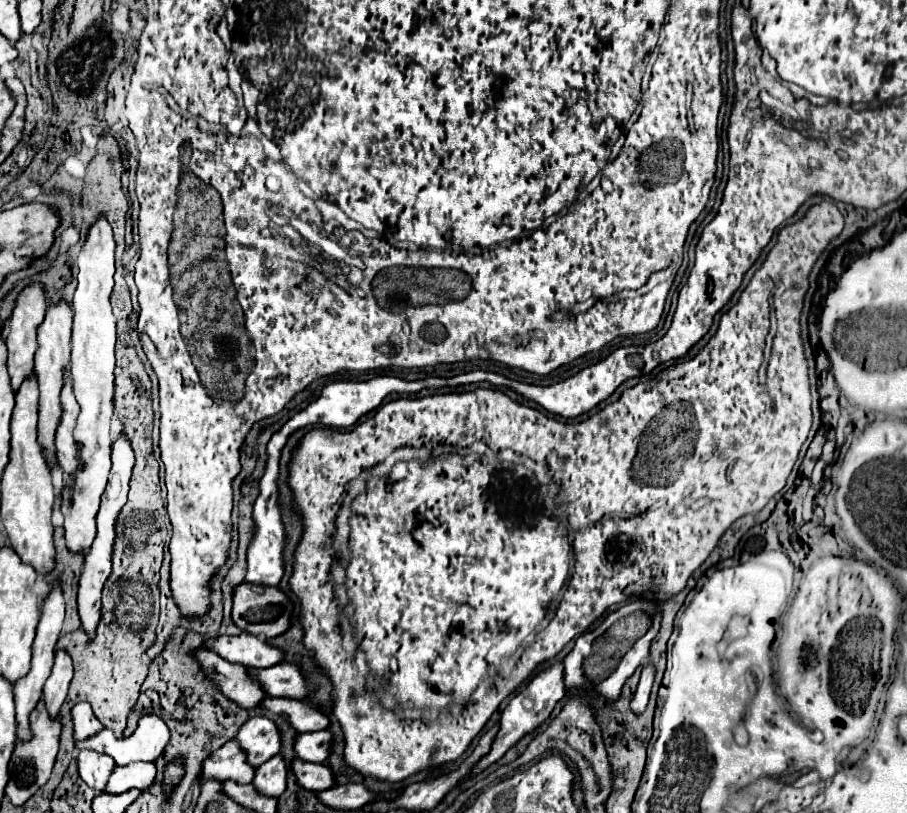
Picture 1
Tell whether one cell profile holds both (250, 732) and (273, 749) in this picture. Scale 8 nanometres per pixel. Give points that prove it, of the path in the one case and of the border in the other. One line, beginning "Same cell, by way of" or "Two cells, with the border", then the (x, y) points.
Same cell, by way of (248, 735), (260, 743)

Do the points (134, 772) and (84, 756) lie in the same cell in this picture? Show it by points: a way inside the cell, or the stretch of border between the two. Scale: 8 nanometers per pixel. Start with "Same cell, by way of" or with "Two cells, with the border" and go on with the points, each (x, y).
Two cells, with the border (101, 793), (102, 790), (105, 788), (106, 780), (108, 780), (108, 778), (110, 777), (110, 772), (113, 772), (113, 769), (116, 767), (116, 765)

